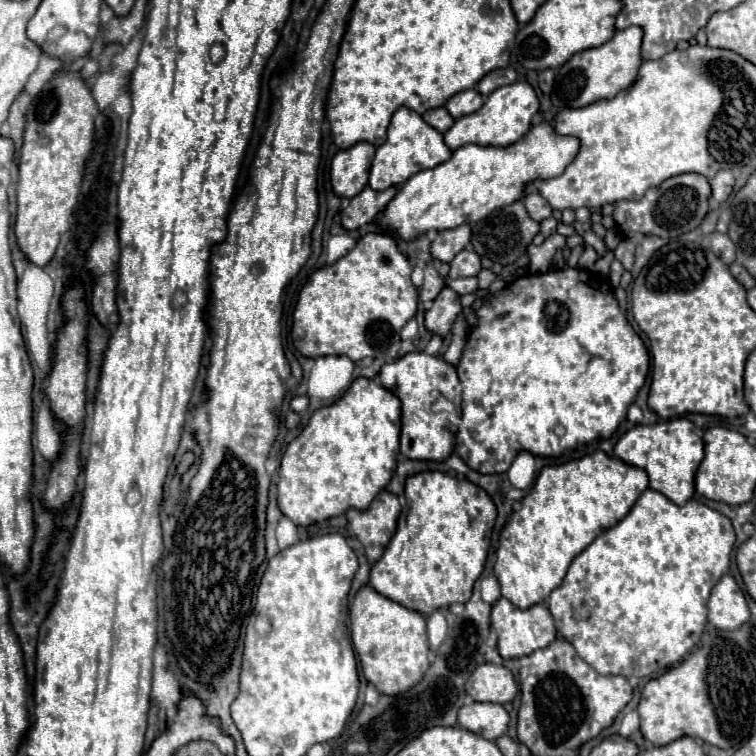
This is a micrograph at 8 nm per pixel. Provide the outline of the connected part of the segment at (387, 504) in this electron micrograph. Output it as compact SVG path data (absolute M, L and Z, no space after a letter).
M390 491L378 493L366 511L358 509L346 511L348 523L356 533L358 541L364 545L370 563L376 563L382 557L386 545L390 543L396 531L398 515L400 515L400 501Z

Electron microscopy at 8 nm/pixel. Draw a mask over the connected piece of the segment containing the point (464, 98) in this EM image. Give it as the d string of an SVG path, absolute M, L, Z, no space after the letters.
M468 89L468 91L456 93L454 97L450 97L448 103L446 103L446 109L450 111L450 115L454 119L460 119L464 115L470 115L470 113L478 111L482 107L482 103L484 103L482 95L478 95L476 89Z

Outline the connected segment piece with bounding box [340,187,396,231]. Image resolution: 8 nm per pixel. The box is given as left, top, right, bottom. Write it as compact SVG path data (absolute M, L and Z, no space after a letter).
M364 187L364 191L354 199L350 199L348 207L340 211L342 227L350 231L350 229L358 229L358 225L374 221L380 215L380 211L384 211L384 207L392 201L394 195L396 195L396 187L390 187L380 193L370 187Z

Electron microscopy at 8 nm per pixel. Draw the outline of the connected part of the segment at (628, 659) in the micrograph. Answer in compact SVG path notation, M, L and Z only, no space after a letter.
M646 489L620 523L606 529L572 561L562 585L550 593L548 609L556 629L600 675L658 675L678 665L700 641L706 627L710 591L728 573L734 543L736 533L726 515L696 499L680 507L662 493Z

